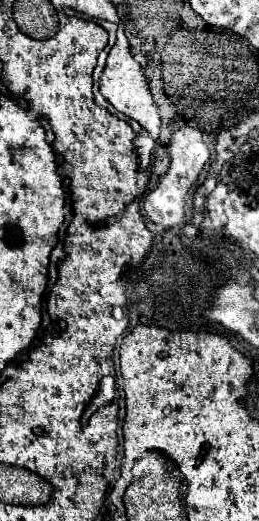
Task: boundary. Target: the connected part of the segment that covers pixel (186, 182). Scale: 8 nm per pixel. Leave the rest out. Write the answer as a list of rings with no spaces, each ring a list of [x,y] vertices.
[[[182,126],[172,134],[172,144],[170,144],[170,168],[168,172],[160,178],[158,186],[148,192],[148,196],[144,198],[144,210],[148,214],[148,218],[158,224],[164,230],[170,230],[178,224],[184,222],[186,216],[186,196],[188,192],[196,186],[200,172],[204,170],[204,164],[210,160],[210,150],[202,140],[202,132],[198,128],[192,126]]]

